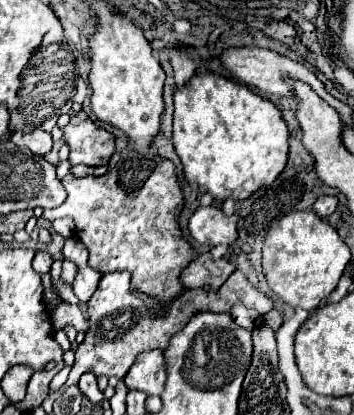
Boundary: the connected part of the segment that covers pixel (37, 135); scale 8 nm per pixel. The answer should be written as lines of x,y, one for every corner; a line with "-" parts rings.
42,128
40,130
32,130
30,134
26,134
24,140
26,140
26,146
34,154
40,154
40,156
44,156
52,148
52,136
48,132
44,132

